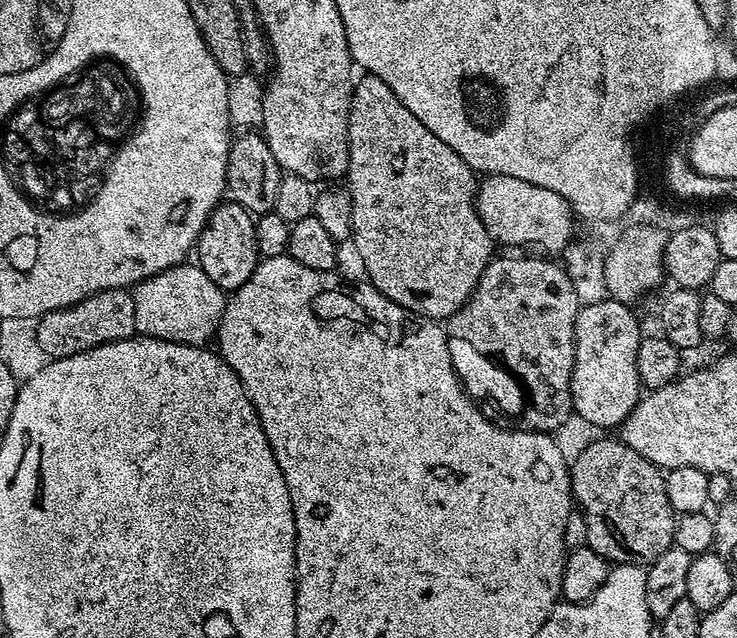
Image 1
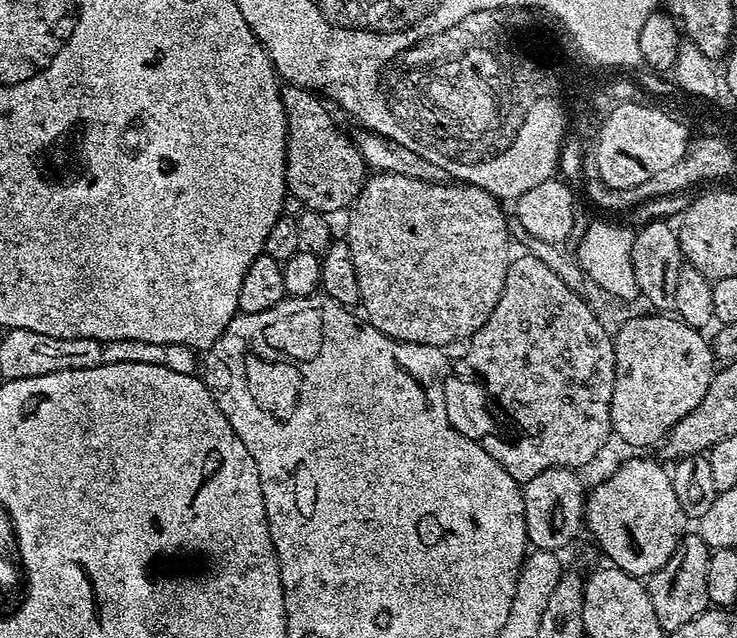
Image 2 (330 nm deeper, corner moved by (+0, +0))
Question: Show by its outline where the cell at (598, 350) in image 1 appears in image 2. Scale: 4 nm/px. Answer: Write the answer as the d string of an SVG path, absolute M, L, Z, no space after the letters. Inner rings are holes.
M672 314L632 316L620 329L615 329L614 398L610 402L610 422L615 439L625 440L632 450L644 450L667 437L668 431L682 422L702 402L714 375L714 357L709 337L701 329L686 326Z

